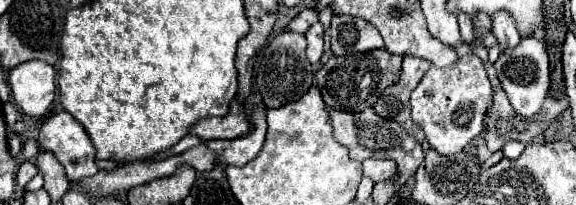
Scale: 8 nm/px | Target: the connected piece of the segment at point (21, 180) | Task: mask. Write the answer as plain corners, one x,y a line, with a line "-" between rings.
24,161
24,163
20,165
20,169
18,169
18,175
16,175
18,185
20,185
20,187
26,187
26,183
28,183
36,173
38,173
36,165
34,165
32,161

